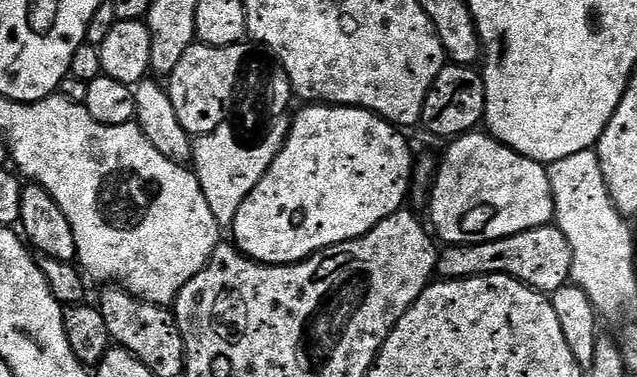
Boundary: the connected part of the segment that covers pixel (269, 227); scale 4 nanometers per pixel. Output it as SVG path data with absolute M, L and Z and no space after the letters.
M306 104L301 108L303 110L298 115L293 115L290 134L282 146L282 151L276 156L276 160L272 160L272 164L268 168L268 172L264 172L260 184L256 184L256 188L252 188L252 192L246 197L244 204L240 204L234 217L233 245L237 246L238 251L242 254L247 254L253 262L259 262L265 266L290 266L294 262L302 262L306 258L320 253L321 250L327 250L329 246L364 236L372 228L376 228L376 224L380 224L380 220L392 216L397 210L401 210L407 205L406 193L409 192L410 186L412 187L412 179L416 169L416 154L410 151L410 146L406 143L405 136L402 135L405 133L394 123L387 122L386 119L370 110L362 110L359 106Z

